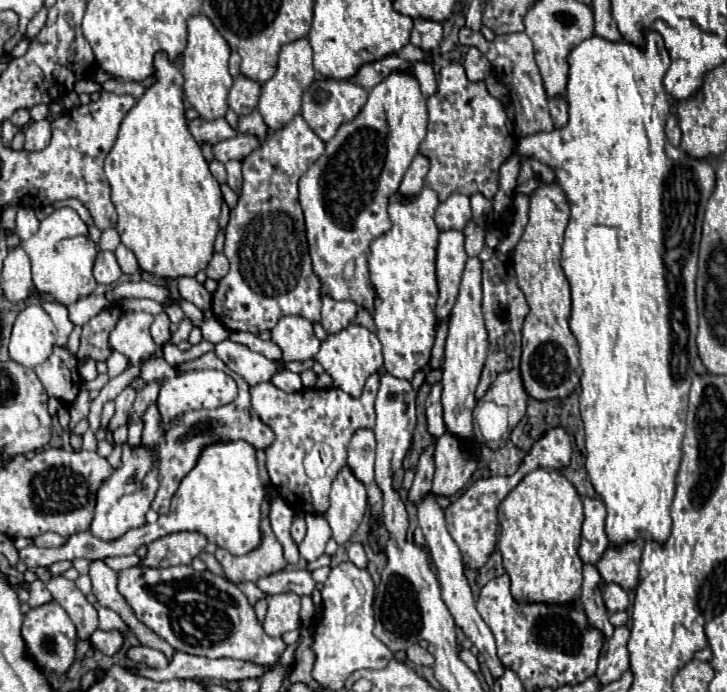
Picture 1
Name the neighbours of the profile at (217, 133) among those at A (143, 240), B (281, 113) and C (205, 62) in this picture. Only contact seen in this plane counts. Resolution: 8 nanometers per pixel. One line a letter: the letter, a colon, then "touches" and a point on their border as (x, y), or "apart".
A: touches (192, 134)
B: apart
C: touches (211, 119)

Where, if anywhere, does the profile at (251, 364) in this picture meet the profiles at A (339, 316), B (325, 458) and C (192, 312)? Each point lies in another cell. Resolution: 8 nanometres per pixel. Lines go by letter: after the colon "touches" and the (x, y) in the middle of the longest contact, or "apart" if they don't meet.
A: apart
B: touches (259, 382)
C: apart

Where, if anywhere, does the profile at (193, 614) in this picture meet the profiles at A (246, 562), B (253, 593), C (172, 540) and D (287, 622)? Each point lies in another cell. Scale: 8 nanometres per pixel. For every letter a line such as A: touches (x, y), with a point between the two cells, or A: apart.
A: touches (228, 579)
B: touches (244, 594)
C: touches (167, 566)
D: touches (268, 634)

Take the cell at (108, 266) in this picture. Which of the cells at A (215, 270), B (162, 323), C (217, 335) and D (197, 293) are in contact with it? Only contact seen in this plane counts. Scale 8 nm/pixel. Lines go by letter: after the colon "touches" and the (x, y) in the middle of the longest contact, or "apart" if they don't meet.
A: apart
B: apart
C: apart
D: apart

